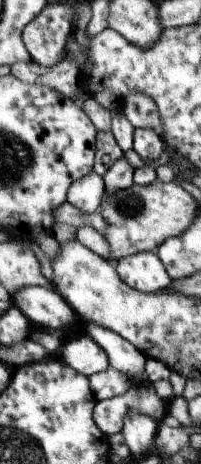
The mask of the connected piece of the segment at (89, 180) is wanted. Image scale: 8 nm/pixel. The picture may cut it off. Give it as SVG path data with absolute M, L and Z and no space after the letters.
M92 171L70 185L67 200L86 213L94 213L99 211L105 191L104 178Z

